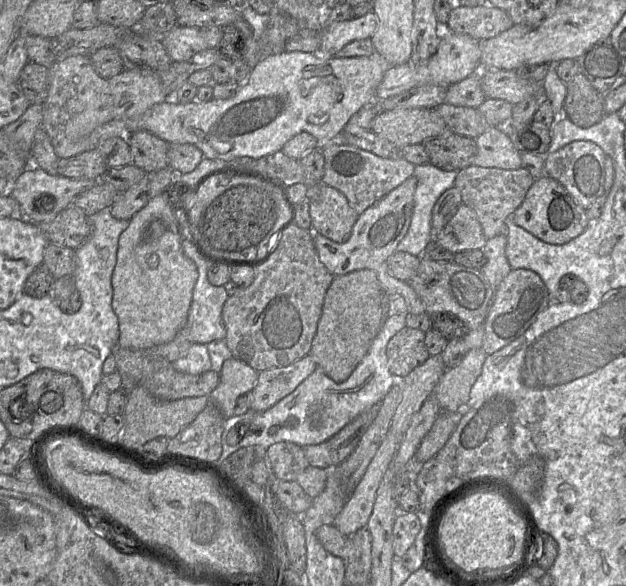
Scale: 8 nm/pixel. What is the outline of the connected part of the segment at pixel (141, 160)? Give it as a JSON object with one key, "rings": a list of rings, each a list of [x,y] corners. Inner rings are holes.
{"rings":[[[138,130],[127,136],[132,154],[132,164],[146,173],[168,166],[168,143],[146,130]]]}

